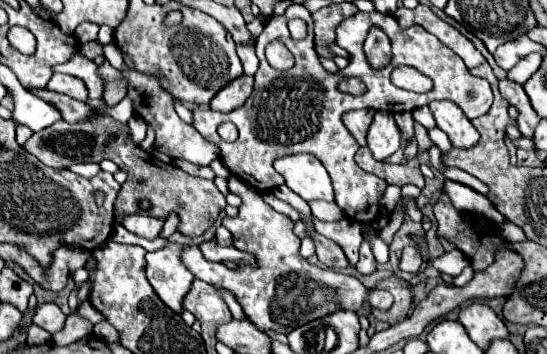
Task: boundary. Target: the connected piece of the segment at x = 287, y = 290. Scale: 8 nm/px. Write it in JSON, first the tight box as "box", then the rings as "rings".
{"box":[181,177,393,333],"rings":[[[229,177],[229,191],[241,197],[241,206],[235,219],[225,217],[222,225],[232,234],[232,245],[257,257],[259,267],[239,267],[237,271],[227,269],[223,263],[211,263],[197,253],[193,245],[185,245],[181,261],[201,281],[229,289],[241,303],[245,315],[261,331],[273,329],[277,333],[289,333],[313,319],[335,313],[337,309],[359,311],[365,303],[369,307],[387,311],[393,305],[393,295],[383,289],[367,289],[359,279],[337,273],[327,267],[315,267],[299,255],[299,237],[293,233],[293,221],[275,209],[271,209],[251,185],[239,177]]]}

